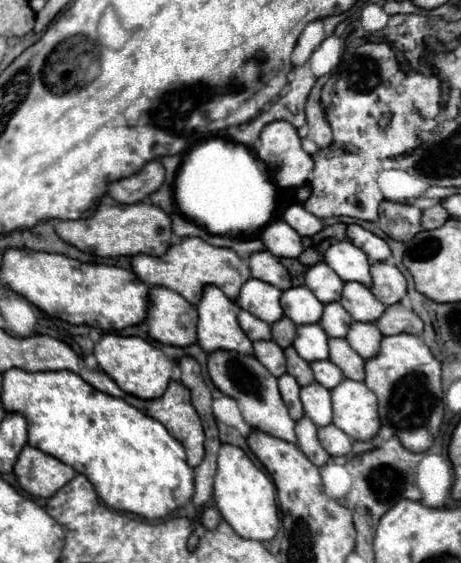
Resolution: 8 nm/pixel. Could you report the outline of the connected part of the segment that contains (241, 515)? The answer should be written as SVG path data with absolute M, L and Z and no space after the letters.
M223 444L217 458L215 476L215 504L223 520L243 538L249 540L271 540L279 530L279 512L277 512L277 488L271 478L253 464L253 460L233 444Z

